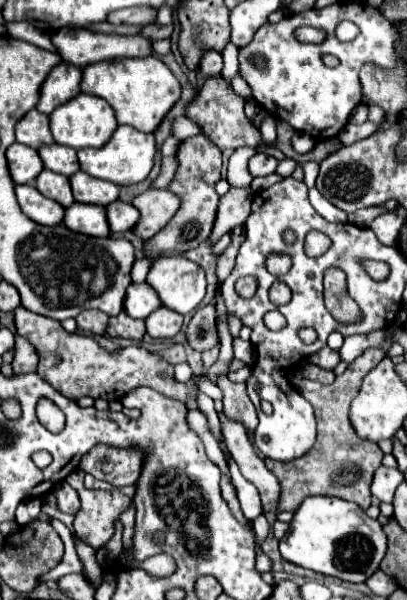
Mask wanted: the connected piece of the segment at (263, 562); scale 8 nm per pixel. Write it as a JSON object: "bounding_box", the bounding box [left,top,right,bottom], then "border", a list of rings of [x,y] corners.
{"bounding_box":[254,535,272,572],"border":[[[255,535],[254,538],[256,551],[256,569],[259,572],[270,572],[272,568],[272,562],[259,547]]]}

